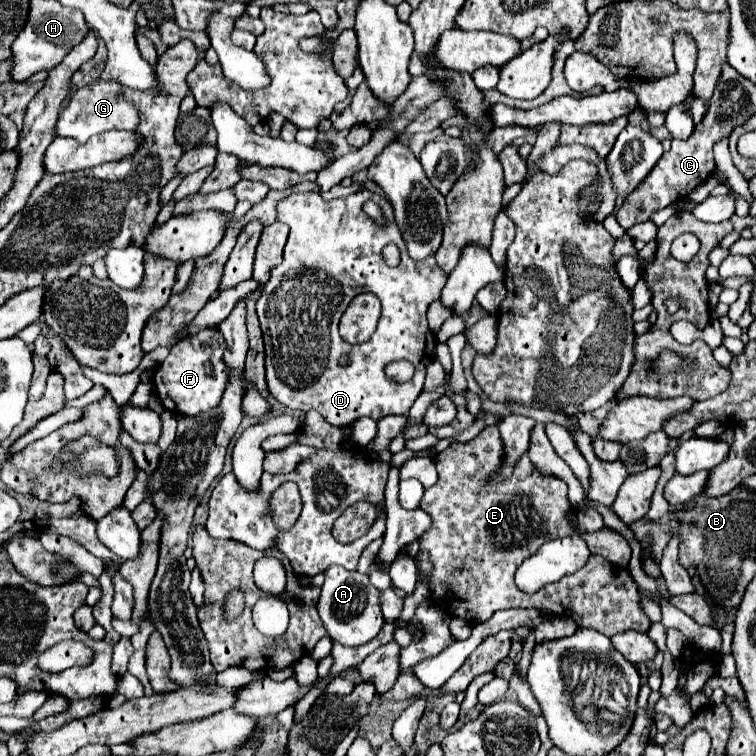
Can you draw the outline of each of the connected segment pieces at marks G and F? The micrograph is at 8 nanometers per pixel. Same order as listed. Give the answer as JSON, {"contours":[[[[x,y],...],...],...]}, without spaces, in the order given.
{"contours":[[[[95,80],[73,92],[69,106],[57,122],[57,136],[71,136],[79,142],[105,130],[135,130],[139,126],[139,106],[123,96],[123,88],[117,80]]],[[[217,328],[201,330],[195,336],[177,342],[165,362],[161,362],[153,374],[155,390],[159,400],[167,410],[177,408],[181,414],[197,416],[199,412],[207,412],[211,408],[219,406],[219,400],[223,398],[223,388],[227,388],[227,380],[231,370],[227,364],[223,364],[223,352],[227,350],[227,344],[223,340],[223,334]]]]}

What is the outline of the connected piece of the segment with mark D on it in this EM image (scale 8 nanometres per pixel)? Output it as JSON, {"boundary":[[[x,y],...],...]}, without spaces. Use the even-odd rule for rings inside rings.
{"boundary":[[[367,188],[333,202],[325,202],[319,192],[291,194],[277,204],[277,220],[289,224],[291,232],[285,244],[283,262],[271,270],[271,278],[261,288],[261,296],[257,300],[257,316],[265,340],[265,366],[271,396],[293,410],[317,410],[329,424],[337,428],[361,416],[381,420],[389,414],[409,412],[415,398],[421,394],[421,388],[415,388],[415,378],[425,380],[425,364],[435,358],[437,340],[431,336],[425,312],[433,300],[439,300],[441,288],[447,282],[447,276],[437,266],[435,258],[431,256],[425,262],[415,262],[409,258],[401,232],[393,220],[393,208],[385,198],[369,192]],[[365,200],[373,200],[381,206],[381,212],[387,220],[383,226],[361,210]],[[391,242],[401,250],[401,264],[397,268],[389,268],[381,254],[381,250]],[[359,292],[373,292],[381,300],[383,312],[379,318],[379,328],[371,340],[361,346],[351,346],[341,340],[337,326],[339,318],[343,316],[343,308],[347,308],[347,304]],[[343,356],[349,358],[347,364],[339,364],[339,358]],[[393,360],[409,360],[415,366],[415,376],[407,384],[395,384],[385,376],[383,368]]]}

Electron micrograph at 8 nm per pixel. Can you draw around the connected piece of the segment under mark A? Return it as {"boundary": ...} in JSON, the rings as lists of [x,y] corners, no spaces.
{"boundary":[[[331,566],[325,572],[325,582],[321,588],[321,598],[317,604],[319,616],[323,620],[323,626],[327,630],[327,634],[333,638],[333,642],[339,642],[343,646],[361,646],[367,644],[369,640],[373,640],[383,622],[383,614],[381,614],[381,604],[379,604],[379,596],[381,590],[375,588],[369,580],[367,574],[361,572],[347,572],[345,568],[339,566]]]}

